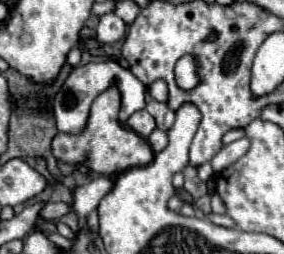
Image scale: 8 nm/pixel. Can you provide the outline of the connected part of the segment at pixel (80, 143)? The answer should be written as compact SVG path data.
M106 89L92 103L86 131L82 131L80 135L68 135L68 133L56 135L56 139L52 141L54 155L66 163L80 163L86 157L90 169L96 171L98 175L106 175L106 177L112 177L130 167L142 167L142 165L150 163L154 159L154 151L150 149L150 145L146 145L146 139L120 125L120 121L118 121L120 105L122 105L122 95L118 95L118 89Z

